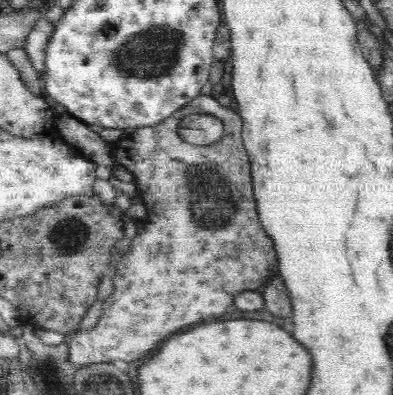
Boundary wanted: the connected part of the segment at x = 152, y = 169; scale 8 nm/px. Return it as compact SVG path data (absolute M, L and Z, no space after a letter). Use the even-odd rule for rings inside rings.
M206 90L192 100L192 102L188 102L186 106L180 108L180 110L176 110L172 116L168 116L166 120L162 120L160 124L128 130L126 136L110 145L110 153L112 153L114 160L117 164L124 166L134 177L139 190L138 196L143 200L147 208L147 224L144 228L144 232L141 231L141 234L137 234L132 240L128 254L126 254L124 258L120 258L120 262L118 262L118 280L114 280L116 290L112 292L106 302L103 300L103 313L97 325L86 331L78 329L76 333L73 333L72 336L66 339L66 343L69 347L69 363L72 366L79 368L87 364L112 363L114 360L124 360L125 362L138 360L138 358L142 358L142 356L146 356L146 354L158 350L160 344L166 340L166 336L174 334L176 330L186 328L186 326L190 326L190 324L196 324L198 320L206 320L206 318L210 318L210 316L218 316L218 314L226 312L226 310L232 306L232 300L234 300L242 290L259 291L266 285L266 280L270 278L270 272L274 269L277 257L274 251L274 242L266 234L266 231L262 228L257 217L256 203L254 202L255 198L252 196L252 182L250 182L250 162L248 162L248 156L246 156L246 152L244 152L240 134L242 134L242 120L240 120L238 113L232 112L232 109L228 107L220 106L216 98L208 94ZM190 114L211 114L212 116L216 116L218 120L221 120L224 127L224 132L221 136L222 140L204 146L185 143L180 138L180 134L178 134L178 126L180 126L180 120L186 118L186 116L190 116Z

